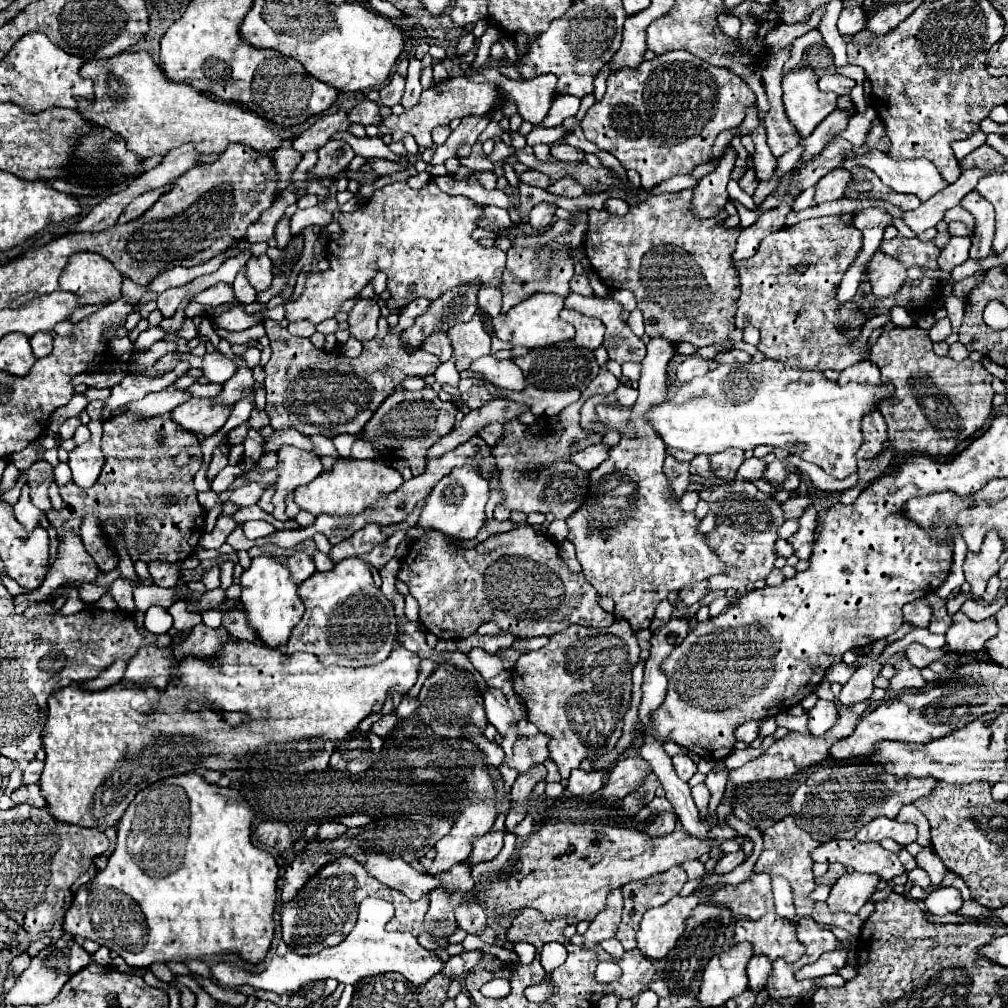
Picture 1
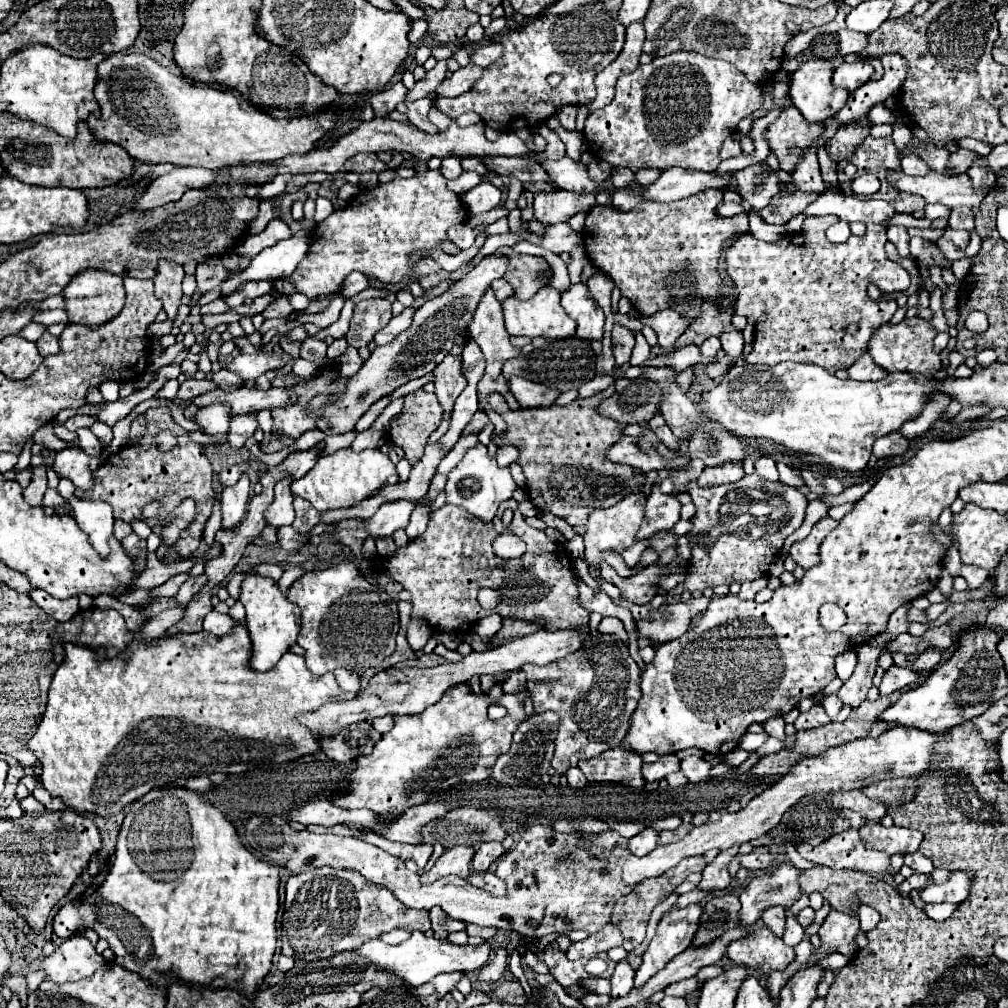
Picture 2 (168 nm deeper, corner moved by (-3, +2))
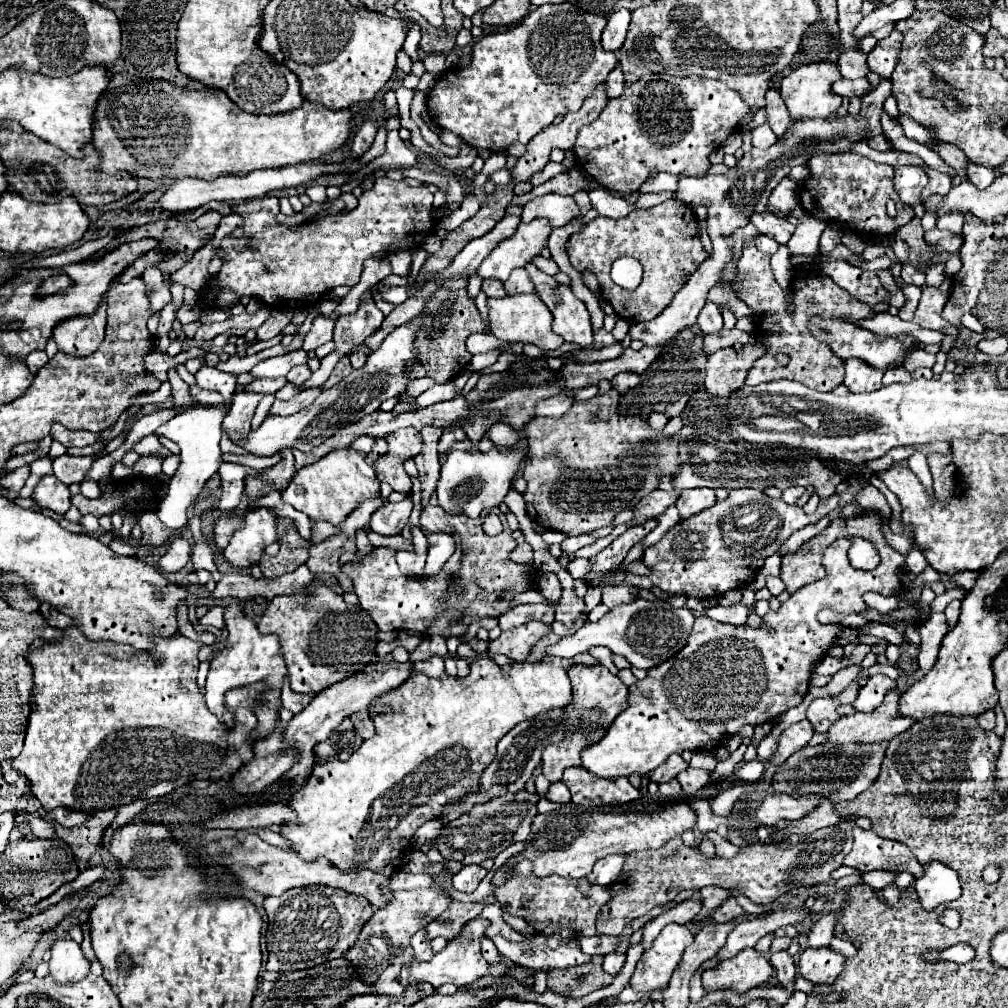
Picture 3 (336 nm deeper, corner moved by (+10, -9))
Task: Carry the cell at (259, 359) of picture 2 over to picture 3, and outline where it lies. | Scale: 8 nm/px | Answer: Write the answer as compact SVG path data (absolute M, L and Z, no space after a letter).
M301 348L301 350L287 352L283 356L261 360L259 364L253 366L251 374L255 378L279 378L279 376L287 376L287 372L289 372L289 368L293 368L293 364L305 364L307 360L309 360L309 356Z

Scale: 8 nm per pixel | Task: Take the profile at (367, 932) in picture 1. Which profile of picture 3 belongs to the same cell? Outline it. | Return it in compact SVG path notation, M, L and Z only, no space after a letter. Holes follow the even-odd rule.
M481 916L473 918L471 922L465 924L461 938L451 940L451 942L447 944L447 948L443 948L441 952L437 952L437 954L433 956L433 960L429 960L429 962L417 962L417 958L413 956L413 958L411 958L411 964L407 964L407 966L401 968L401 978L399 978L401 986L403 986L403 988L409 988L409 986L413 986L413 984L429 982L429 984L433 984L435 988L439 988L439 986L445 984L445 982L453 982L455 986L463 988L463 986L473 984L477 978L485 976L485 974L487 974L487 962L485 962L485 958L481 956L479 938L483 936L487 924L489 924L489 922L483 920ZM469 938L473 938L473 942L469 942Z

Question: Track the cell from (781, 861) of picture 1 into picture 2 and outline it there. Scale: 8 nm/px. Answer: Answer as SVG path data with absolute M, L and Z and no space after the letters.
M782 861L772 873L754 877L740 895L740 925L754 925L768 907L794 905L802 895L798 885L800 873L790 861Z

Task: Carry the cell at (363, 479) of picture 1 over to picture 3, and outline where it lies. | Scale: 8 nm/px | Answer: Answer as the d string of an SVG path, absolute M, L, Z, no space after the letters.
M339 448L323 456L319 462L301 468L291 478L285 492L281 492L281 498L297 508L299 512L305 512L311 520L319 522L331 522L339 524L345 520L345 516L357 508L357 504L377 498L379 496L379 480L375 476L375 470L367 464L367 454L357 452L353 448Z

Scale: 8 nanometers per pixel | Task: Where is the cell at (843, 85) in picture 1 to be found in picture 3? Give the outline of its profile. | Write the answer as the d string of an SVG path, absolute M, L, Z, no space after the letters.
M839 78L839 80L833 84L833 92L839 94L839 96L847 96L847 98L863 96L863 94L869 92L869 82L867 82L867 78L857 78L857 80Z

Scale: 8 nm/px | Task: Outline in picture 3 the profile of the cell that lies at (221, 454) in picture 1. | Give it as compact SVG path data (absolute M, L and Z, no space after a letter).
M237 392L233 396L233 404L223 420L223 432L229 438L231 434L239 434L245 438L251 432L251 418L261 398L263 394L243 394L243 392Z

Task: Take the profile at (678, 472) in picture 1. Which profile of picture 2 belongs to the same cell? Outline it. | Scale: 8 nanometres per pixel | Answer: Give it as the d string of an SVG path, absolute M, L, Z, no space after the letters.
M654 487L646 503L646 521L638 529L638 539L648 539L658 531L672 529L680 519L680 507L682 505L674 495L664 495L658 487Z

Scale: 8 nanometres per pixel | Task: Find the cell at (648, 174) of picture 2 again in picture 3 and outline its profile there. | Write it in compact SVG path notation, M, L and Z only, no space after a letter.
M661 172L661 174L657 174L657 176L649 178L647 182L643 182L643 184L641 184L641 188L639 188L639 194L649 194L649 192L665 192L665 190L675 192L675 190L677 190L677 180L679 180L677 176Z

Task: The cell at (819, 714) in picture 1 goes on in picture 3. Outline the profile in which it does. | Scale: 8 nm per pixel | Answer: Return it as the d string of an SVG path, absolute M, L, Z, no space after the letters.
M801 720L789 728L783 730L781 738L779 738L779 748L777 752L771 756L771 762L773 764L781 764L785 762L793 752L801 750L803 746L807 746L807 742L813 738L815 730L813 726L809 724L809 720Z

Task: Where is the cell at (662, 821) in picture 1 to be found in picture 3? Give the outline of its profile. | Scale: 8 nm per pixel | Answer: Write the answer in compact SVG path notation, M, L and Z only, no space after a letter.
M611 854L611 856L605 856L601 862L595 864L593 872L587 876L589 882L603 884L603 886L615 882L617 876L619 876L621 870L623 870L625 858L627 858L627 854Z

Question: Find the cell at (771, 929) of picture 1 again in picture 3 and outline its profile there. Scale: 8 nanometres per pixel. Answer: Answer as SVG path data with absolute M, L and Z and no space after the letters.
M755 948L741 950L735 958L719 962L715 968L703 972L703 986L707 990L735 988L737 992L747 992L765 984L773 976L773 966Z

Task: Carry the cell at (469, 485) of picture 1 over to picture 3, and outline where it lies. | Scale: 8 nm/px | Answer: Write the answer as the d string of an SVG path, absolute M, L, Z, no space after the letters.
M491 448L489 452L453 450L447 462L441 466L441 478L437 484L439 506L449 514L479 518L483 510L495 508L503 502L523 456L525 452L521 448Z

